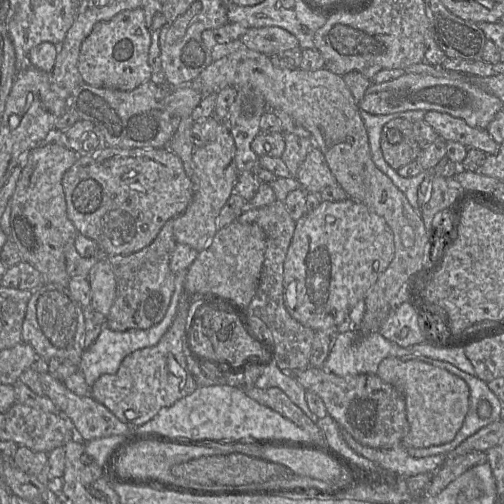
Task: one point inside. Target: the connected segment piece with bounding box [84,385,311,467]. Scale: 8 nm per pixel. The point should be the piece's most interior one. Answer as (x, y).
(226, 413)

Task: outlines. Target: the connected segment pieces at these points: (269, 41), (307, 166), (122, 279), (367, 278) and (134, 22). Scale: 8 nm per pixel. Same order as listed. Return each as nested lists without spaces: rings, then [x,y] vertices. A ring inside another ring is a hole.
[[[277,26],[248,28],[240,40],[247,48],[269,57],[300,46],[294,35]]]
[[[315,145],[307,154],[295,178],[307,193],[318,194],[326,187],[338,185],[323,153]]]
[[[174,219],[168,220],[155,240],[144,249],[127,255],[105,256],[116,279],[116,297],[106,318],[106,327],[114,331],[148,329],[165,316],[174,291],[175,276],[169,266],[176,247],[173,233]]]
[[[354,199],[322,201],[312,212],[296,221],[284,261],[284,304],[288,313],[314,331],[337,333],[349,321],[355,327],[364,315],[364,297],[394,258],[392,230],[385,219]]]
[[[142,8],[123,11],[109,21],[97,23],[83,41],[78,69],[82,83],[120,91],[132,91],[151,80],[149,50],[151,36],[146,27]]]

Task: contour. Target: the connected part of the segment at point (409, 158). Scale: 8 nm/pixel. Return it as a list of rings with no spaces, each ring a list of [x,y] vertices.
[[[404,118],[384,125],[380,143],[385,161],[394,170],[416,161],[421,150],[413,134],[413,123]]]

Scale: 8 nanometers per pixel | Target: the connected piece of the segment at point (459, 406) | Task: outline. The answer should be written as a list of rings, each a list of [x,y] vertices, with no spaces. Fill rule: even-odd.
[[[399,358],[383,359],[378,366],[376,375],[384,382],[394,386],[405,398],[409,422],[409,431],[401,442],[405,447],[429,447],[444,444],[454,439],[469,408],[470,390],[463,379],[445,369],[423,361],[402,361]]]

